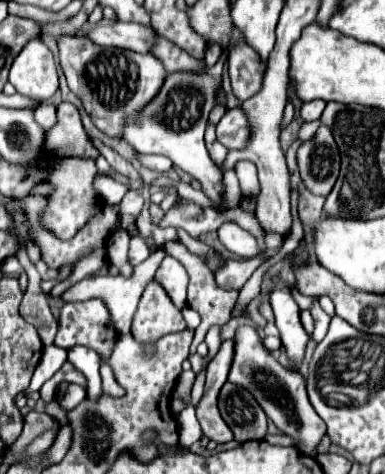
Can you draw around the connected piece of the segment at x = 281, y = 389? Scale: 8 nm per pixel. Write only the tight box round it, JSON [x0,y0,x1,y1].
[228,326,326,456]

